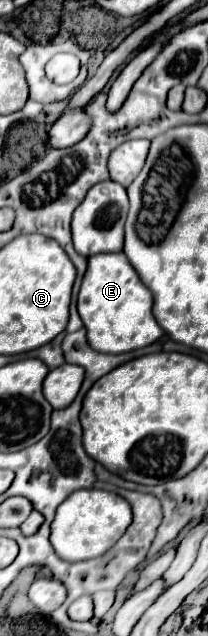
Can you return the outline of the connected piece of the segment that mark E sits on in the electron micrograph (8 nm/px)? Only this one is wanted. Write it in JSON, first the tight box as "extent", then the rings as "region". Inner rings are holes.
{"extent":[77,253,165,353],"region":[[[101,253],[89,257],[89,267],[81,283],[77,309],[87,329],[89,345],[101,353],[135,351],[159,341],[165,335],[151,311],[151,291],[141,283],[139,275],[123,253]]]}

